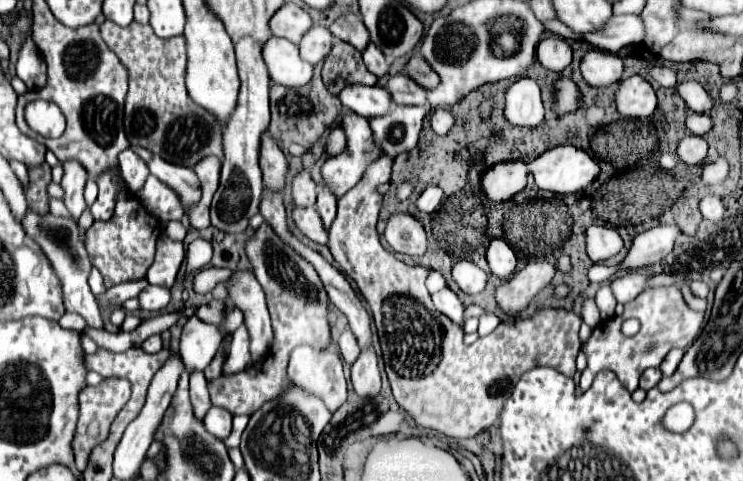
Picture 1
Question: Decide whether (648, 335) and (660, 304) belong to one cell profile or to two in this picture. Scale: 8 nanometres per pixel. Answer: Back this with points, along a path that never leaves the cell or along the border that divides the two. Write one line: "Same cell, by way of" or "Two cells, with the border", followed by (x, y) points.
Same cell, by way of (652, 320)

